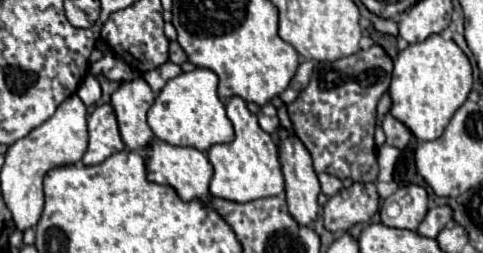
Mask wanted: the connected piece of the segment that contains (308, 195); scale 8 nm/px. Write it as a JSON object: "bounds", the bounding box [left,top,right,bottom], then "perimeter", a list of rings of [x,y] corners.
{"bounds":[278,128,320,226],"perimeter":[[[280,128],[278,136],[280,136],[280,160],[282,160],[282,174],[286,180],[286,202],[288,202],[290,216],[300,226],[310,226],[318,218],[318,212],[320,212],[320,204],[318,204],[320,184],[318,184],[316,172],[312,168],[312,158],[308,154],[306,146],[296,136],[290,136],[284,128]]]}

